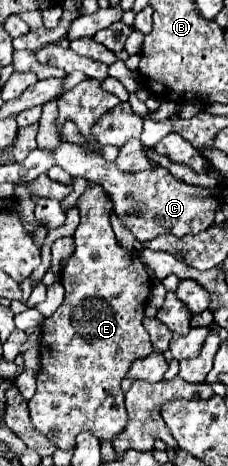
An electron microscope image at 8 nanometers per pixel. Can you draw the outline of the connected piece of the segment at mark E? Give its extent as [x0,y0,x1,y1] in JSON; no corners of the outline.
[28,182,152,450]

